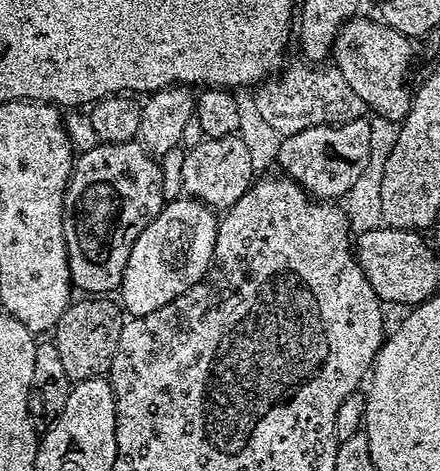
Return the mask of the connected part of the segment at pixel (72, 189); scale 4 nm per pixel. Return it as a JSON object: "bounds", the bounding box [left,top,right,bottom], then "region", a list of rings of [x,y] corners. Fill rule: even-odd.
{"bounds":[62,141,164,297],"region":[[[138,141],[128,143],[98,143],[87,149],[83,155],[79,154],[74,160],[74,168],[70,170],[70,180],[66,183],[66,192],[62,201],[62,236],[66,242],[66,261],[70,270],[70,281],[75,288],[78,287],[82,293],[89,293],[94,297],[104,297],[110,293],[110,290],[123,286],[122,278],[124,277],[124,269],[128,265],[128,257],[132,245],[136,241],[136,237],[140,237],[142,230],[158,216],[158,212],[164,206],[164,198],[162,199],[162,171],[158,168],[159,163],[152,155],[150,155],[142,144]]]}

